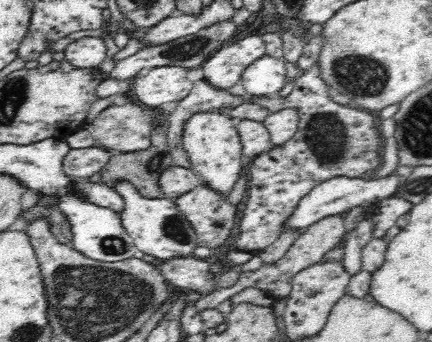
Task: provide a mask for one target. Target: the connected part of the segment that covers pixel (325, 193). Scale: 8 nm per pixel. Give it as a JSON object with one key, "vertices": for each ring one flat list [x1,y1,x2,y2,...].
{"vertices":[[395,173,380,180,375,180,373,177,339,176,329,178,327,181,322,181,319,185,316,185,309,193,299,199,297,207,292,209,289,217,284,219,281,233,299,231,299,229,304,230,306,227,317,223,317,221,321,221,324,217,339,215,347,209,353,209,356,205,368,206,379,203,379,201,393,196,401,182,402,179]]}

